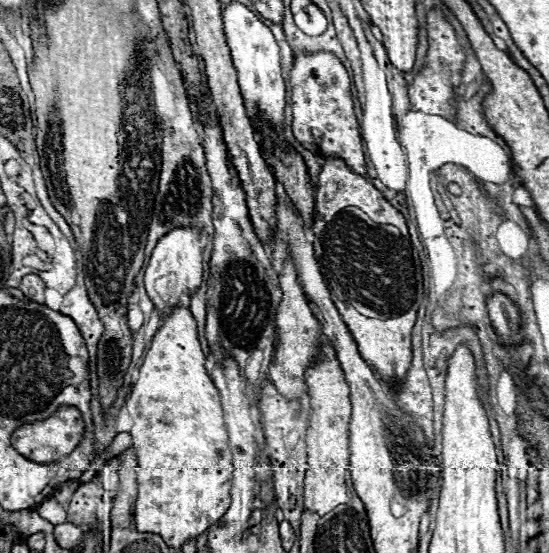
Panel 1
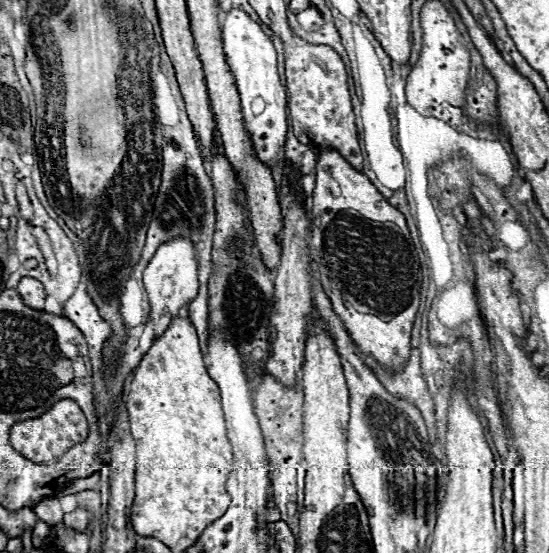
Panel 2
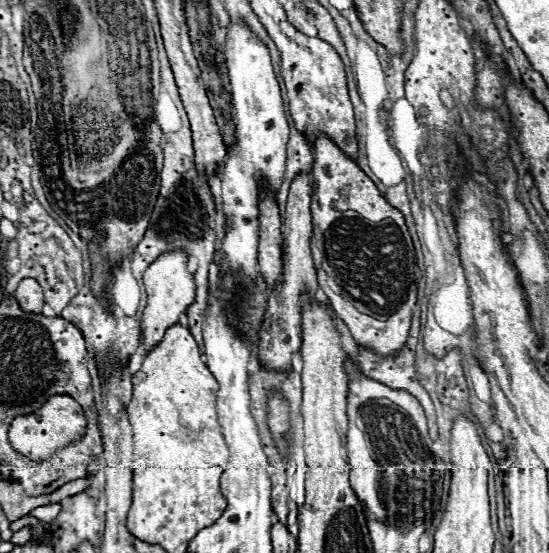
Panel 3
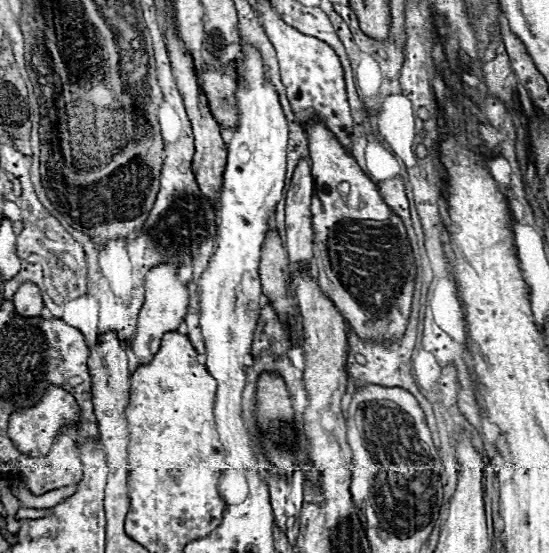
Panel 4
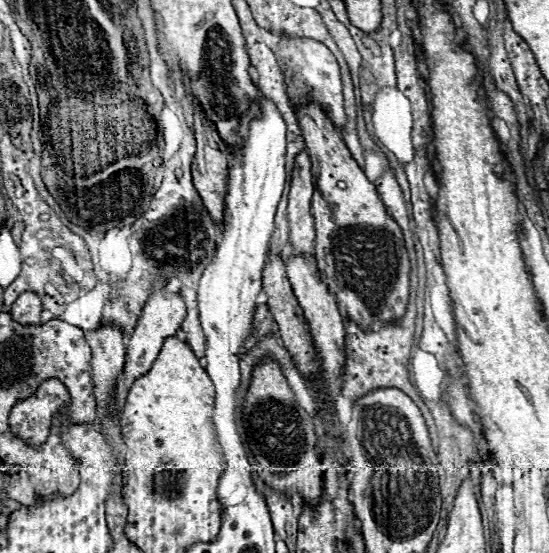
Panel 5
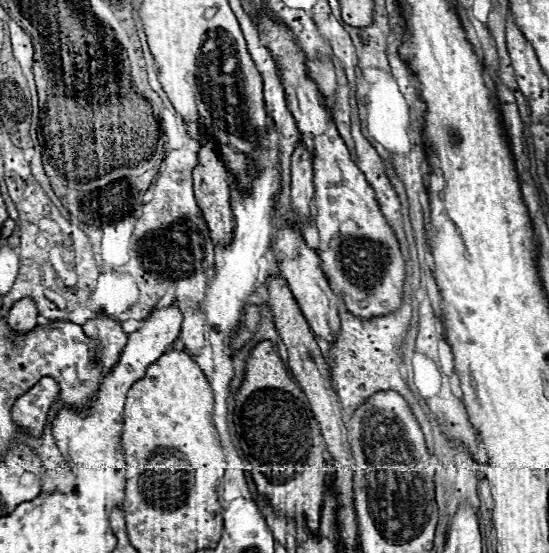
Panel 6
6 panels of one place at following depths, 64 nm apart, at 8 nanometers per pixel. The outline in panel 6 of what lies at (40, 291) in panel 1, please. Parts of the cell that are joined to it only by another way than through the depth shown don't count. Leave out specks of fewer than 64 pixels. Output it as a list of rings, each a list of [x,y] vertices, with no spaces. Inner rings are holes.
[[[22,298],[12,306],[6,322],[8,322],[8,328],[12,334],[24,336],[24,334],[32,332],[32,328],[36,328],[36,316],[38,316],[38,312],[36,312],[34,300]]]

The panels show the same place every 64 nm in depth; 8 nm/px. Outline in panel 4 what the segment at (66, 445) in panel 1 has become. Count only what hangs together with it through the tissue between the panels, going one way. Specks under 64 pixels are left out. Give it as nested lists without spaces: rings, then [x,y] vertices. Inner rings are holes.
[[[48,386],[48,392],[30,408],[22,408],[22,412],[14,412],[10,416],[8,436],[10,440],[28,456],[46,456],[50,446],[60,430],[60,426],[74,424],[78,420],[78,404],[70,392],[60,386]]]

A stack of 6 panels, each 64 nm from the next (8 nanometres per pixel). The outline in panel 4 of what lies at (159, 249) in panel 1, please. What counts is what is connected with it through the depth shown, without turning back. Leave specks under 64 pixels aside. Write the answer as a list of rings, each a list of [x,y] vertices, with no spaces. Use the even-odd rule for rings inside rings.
[[[160,264],[152,268],[146,276],[146,302],[138,314],[136,336],[132,338],[132,352],[138,358],[138,368],[148,366],[152,356],[160,348],[160,340],[166,332],[172,332],[180,326],[186,316],[188,308],[188,290],[186,284],[178,280],[178,266],[176,264]]]

